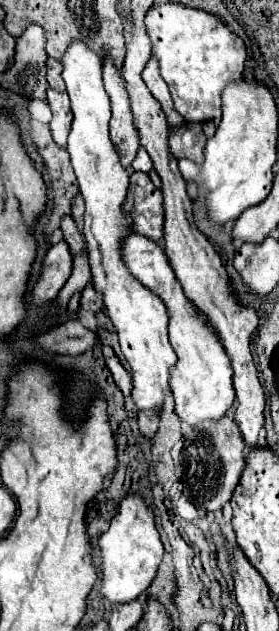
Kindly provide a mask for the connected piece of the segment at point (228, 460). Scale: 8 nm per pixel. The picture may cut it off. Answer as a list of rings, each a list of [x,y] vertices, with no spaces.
[[[232,410],[220,420],[206,420],[192,428],[180,452],[180,480],[184,484],[184,494],[196,508],[204,508],[206,512],[220,510],[226,502],[230,502],[244,468],[244,450],[248,444],[244,442],[240,428],[230,414]]]

